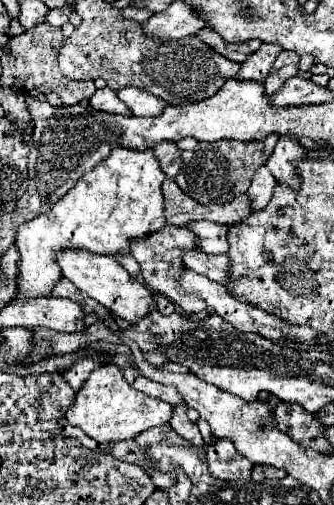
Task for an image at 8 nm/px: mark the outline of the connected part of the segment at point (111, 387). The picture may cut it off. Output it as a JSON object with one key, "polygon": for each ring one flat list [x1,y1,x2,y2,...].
{"polygon":[[108,363,90,373,90,377,80,387,76,401,70,405,66,419,70,425,80,427,88,437,92,437,98,443,110,443,110,441,122,441,122,439,134,439,142,431,164,425,172,419,172,407,168,403,150,399,142,395,142,391,130,387,124,379,122,369]]}

